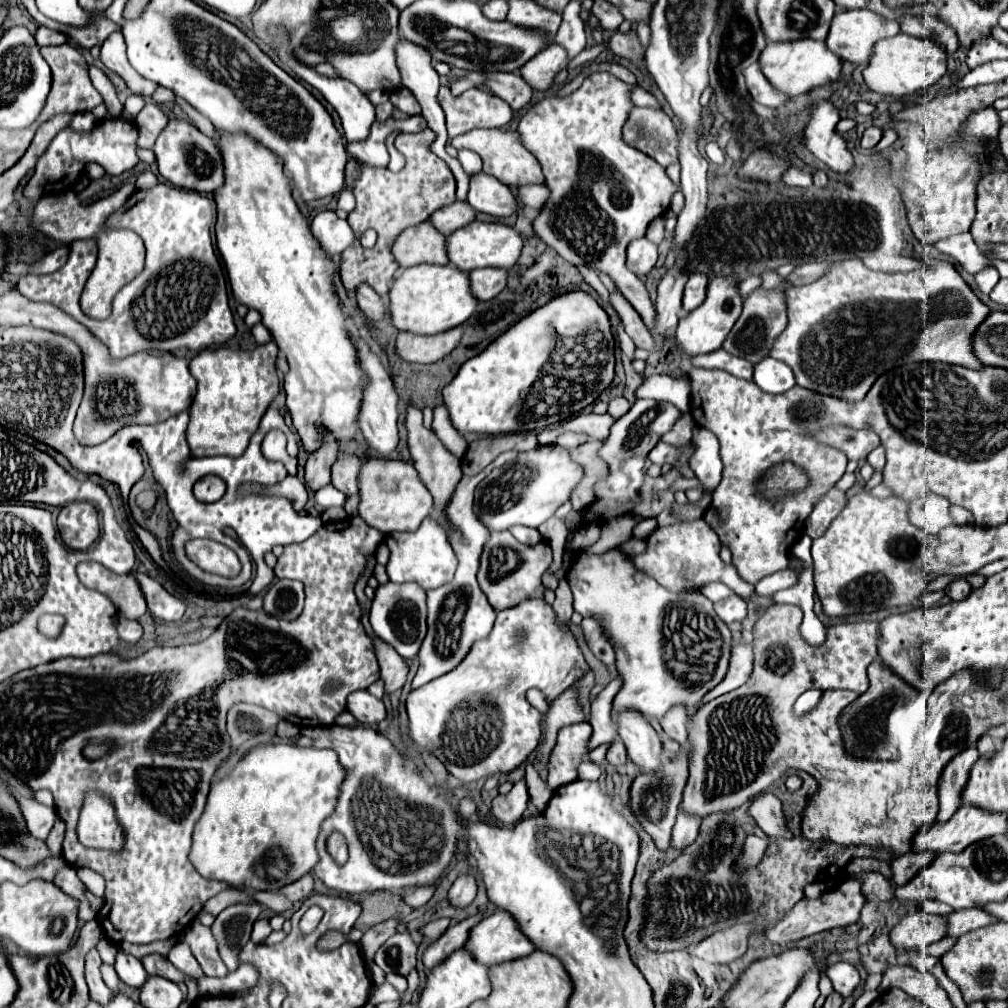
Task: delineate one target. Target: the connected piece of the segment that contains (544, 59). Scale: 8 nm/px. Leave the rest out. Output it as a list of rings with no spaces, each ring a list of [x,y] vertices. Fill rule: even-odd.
[[[551,43],[547,49],[543,49],[539,55],[535,55],[531,61],[527,61],[519,75],[525,79],[525,83],[535,91],[547,91],[553,87],[557,73],[567,65],[567,53],[557,43]]]

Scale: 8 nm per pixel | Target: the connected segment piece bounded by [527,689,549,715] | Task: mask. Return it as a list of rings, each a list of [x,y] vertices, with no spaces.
[[[531,689],[529,693],[527,693],[527,699],[529,699],[529,703],[531,705],[535,705],[543,715],[547,713],[547,709],[549,709],[549,703],[543,699],[543,695],[539,695],[539,691],[535,691],[535,689]]]

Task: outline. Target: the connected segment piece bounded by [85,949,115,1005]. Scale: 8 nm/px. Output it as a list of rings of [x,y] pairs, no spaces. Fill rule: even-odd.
[[[91,949],[87,953],[87,963],[85,963],[85,977],[87,977],[87,985],[91,991],[91,999],[97,1001],[99,1005],[107,1005],[111,1001],[111,997],[115,997],[115,993],[103,983],[101,979],[101,957],[97,949]]]

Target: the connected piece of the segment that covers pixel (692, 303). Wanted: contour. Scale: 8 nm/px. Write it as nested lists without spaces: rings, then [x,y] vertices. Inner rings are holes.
[[[699,271],[689,275],[687,287],[685,287],[685,295],[683,295],[683,309],[685,311],[693,311],[695,307],[699,307],[705,299],[705,291],[707,291],[707,283],[709,279],[705,275],[701,275]]]

